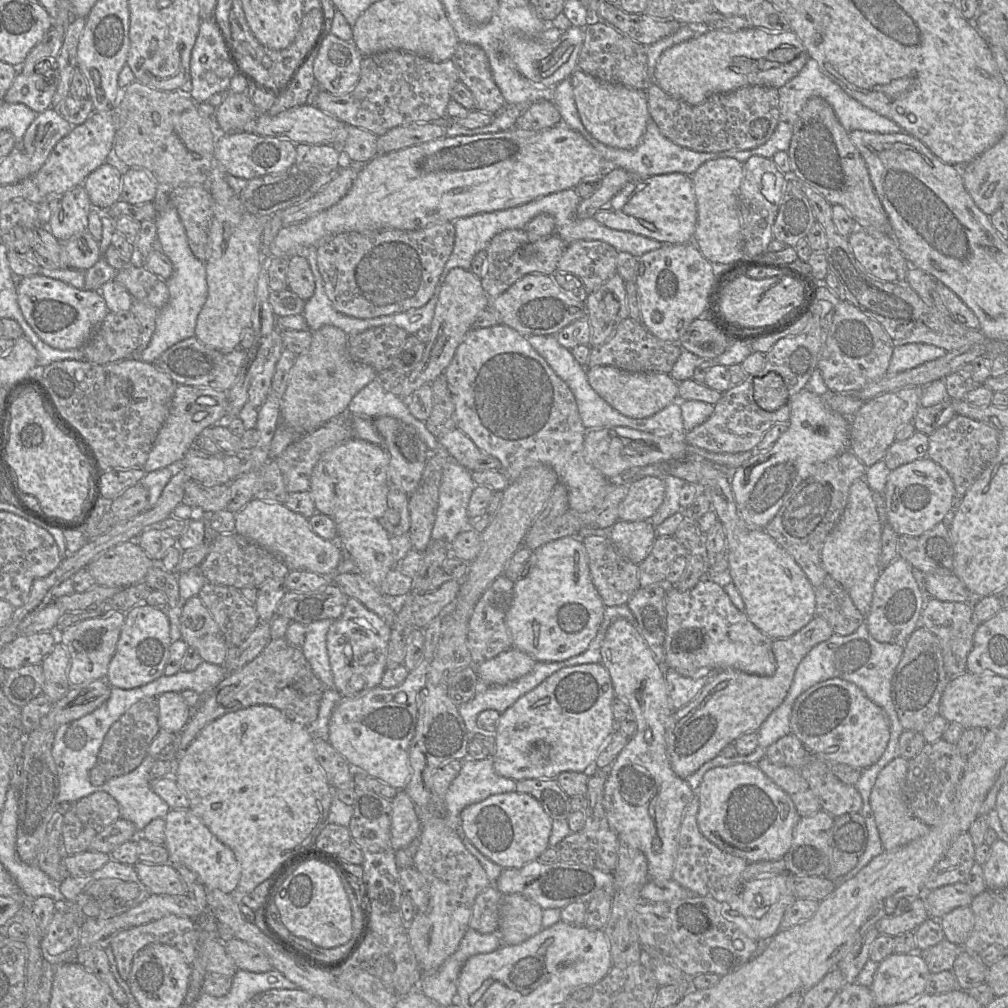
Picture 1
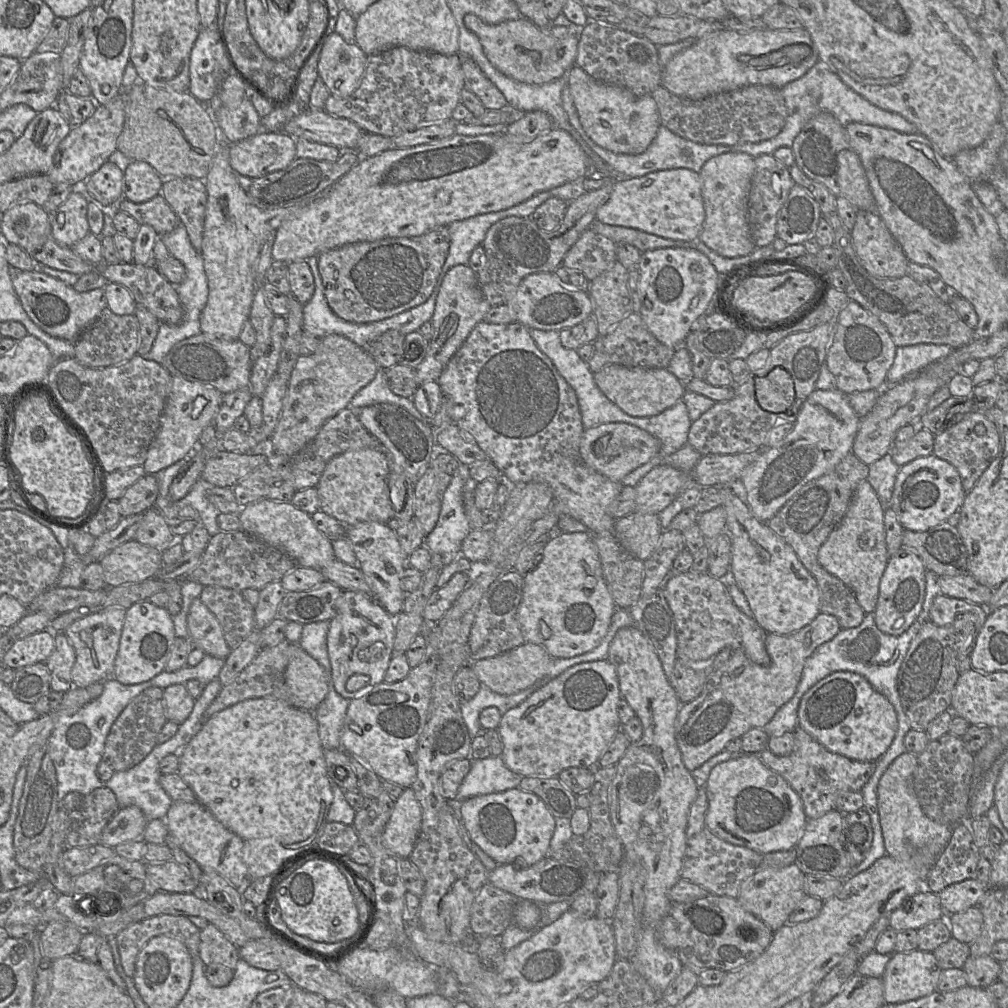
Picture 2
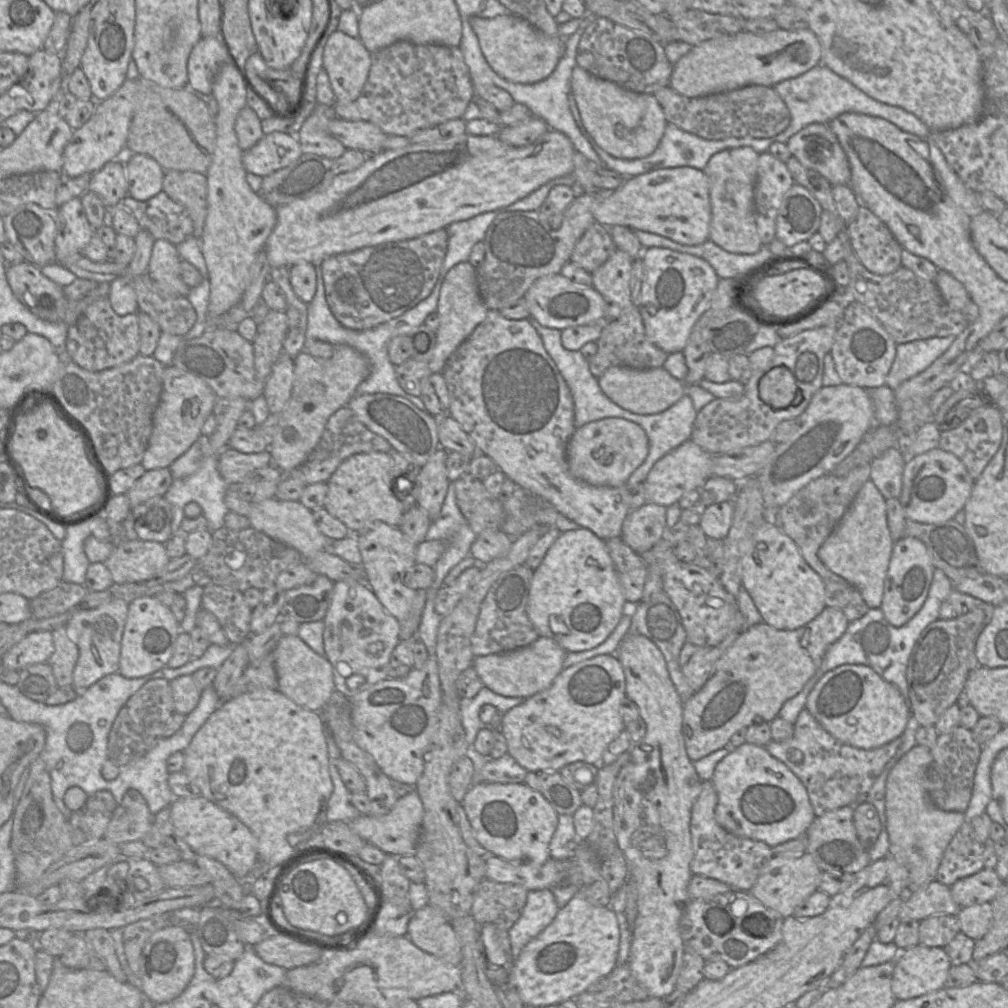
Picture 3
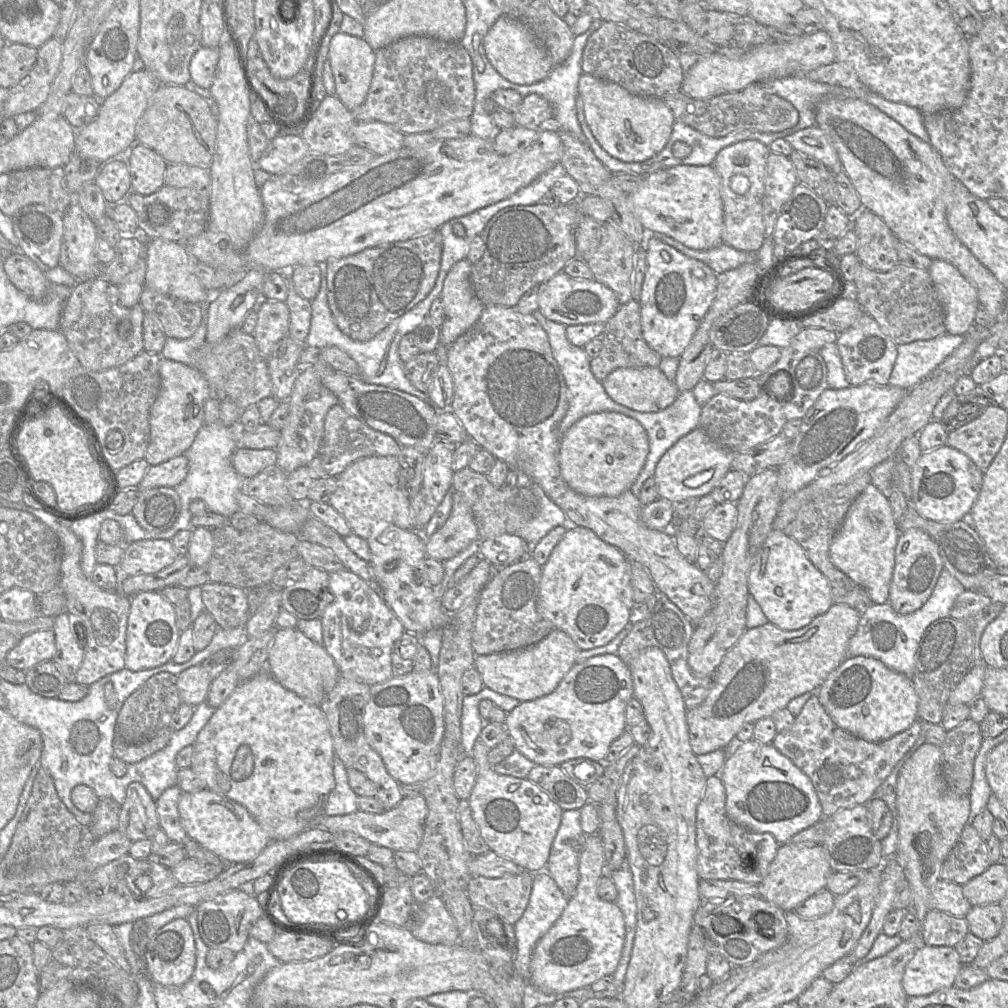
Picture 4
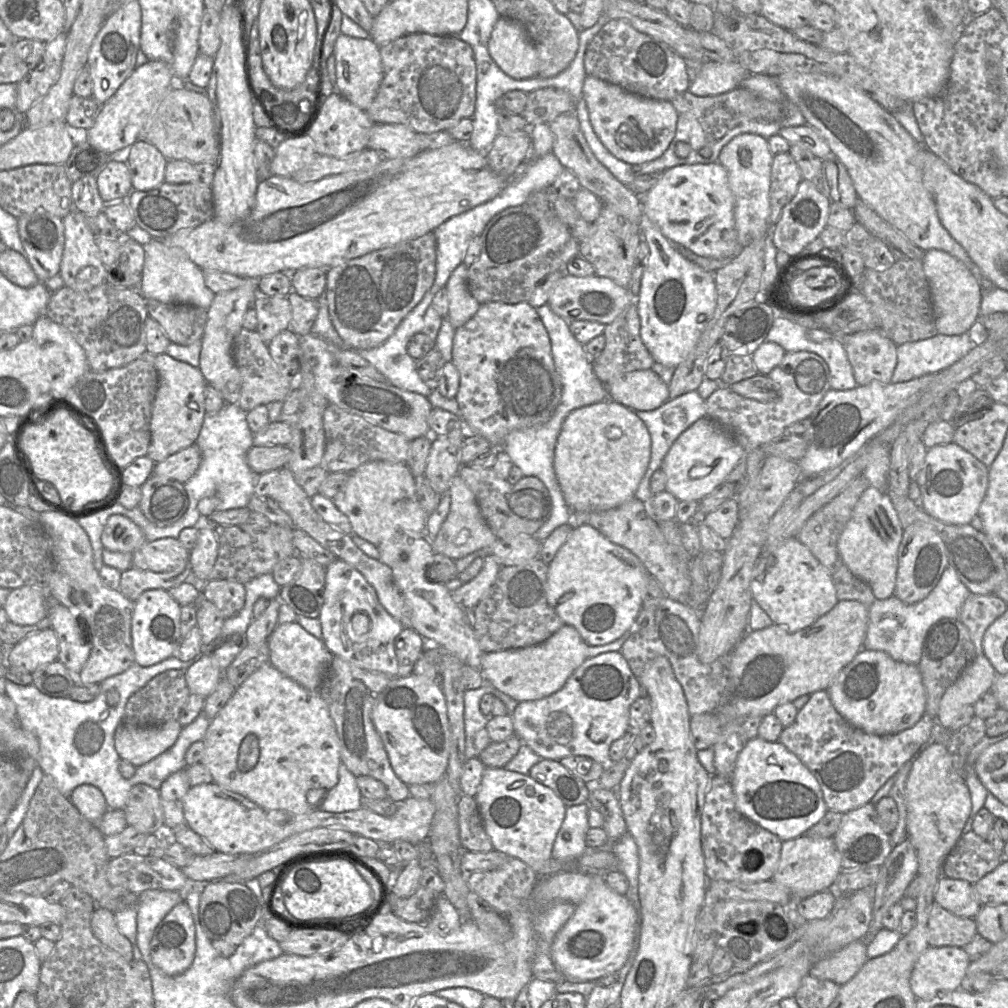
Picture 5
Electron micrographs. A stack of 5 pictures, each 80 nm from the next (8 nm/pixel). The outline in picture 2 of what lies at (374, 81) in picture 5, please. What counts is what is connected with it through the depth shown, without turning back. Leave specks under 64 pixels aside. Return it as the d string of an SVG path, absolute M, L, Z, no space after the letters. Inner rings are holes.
M333 32L326 39L318 61L318 75L328 88L330 95L349 97L360 86L364 76L368 56L354 42L349 43Z

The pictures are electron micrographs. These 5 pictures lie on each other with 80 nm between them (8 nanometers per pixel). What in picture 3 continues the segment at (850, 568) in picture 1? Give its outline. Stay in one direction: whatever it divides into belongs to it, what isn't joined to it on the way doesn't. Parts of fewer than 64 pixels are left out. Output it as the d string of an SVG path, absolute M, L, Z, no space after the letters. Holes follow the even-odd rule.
M868 480L820 547L818 556L829 570L860 591L869 608L880 608L894 545L888 526L886 499L876 485Z

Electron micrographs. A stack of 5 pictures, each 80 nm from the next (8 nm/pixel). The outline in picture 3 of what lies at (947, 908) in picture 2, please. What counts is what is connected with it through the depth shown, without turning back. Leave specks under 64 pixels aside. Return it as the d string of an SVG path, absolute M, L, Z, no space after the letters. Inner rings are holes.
M995 869L980 872L956 881L950 886L951 896L960 908L990 903L1004 884Z

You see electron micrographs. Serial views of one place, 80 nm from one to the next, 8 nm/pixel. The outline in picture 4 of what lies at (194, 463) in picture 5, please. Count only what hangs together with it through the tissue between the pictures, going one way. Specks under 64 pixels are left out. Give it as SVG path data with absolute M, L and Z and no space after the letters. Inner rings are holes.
M185 455L174 457L158 465L149 466L137 489L176 487L186 477L188 460Z

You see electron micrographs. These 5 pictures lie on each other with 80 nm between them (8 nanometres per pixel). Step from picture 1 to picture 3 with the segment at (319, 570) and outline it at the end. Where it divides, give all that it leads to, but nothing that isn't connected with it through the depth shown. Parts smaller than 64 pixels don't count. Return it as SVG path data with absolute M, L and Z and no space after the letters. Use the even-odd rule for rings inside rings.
M271 498L250 504L251 508L247 516L250 526L276 541L293 547L302 555L304 560L317 552L330 549L331 542L319 531L313 517L313 511L299 501L283 501Z

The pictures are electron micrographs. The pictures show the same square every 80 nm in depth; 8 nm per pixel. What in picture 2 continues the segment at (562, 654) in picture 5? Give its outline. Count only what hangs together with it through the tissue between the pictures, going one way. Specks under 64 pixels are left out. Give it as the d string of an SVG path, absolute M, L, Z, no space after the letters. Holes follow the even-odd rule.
M524 643L497 656L477 660L472 663L472 668L482 685L501 695L512 695L543 680L553 659L543 646Z

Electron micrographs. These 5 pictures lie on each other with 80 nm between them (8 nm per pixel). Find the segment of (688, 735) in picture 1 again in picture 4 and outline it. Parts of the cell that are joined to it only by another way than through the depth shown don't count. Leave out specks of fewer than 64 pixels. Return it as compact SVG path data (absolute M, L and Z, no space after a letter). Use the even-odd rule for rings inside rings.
M833 603L827 612L798 630L783 630L770 622L747 628L715 671L713 686L705 701L687 711L690 744L695 755L727 749L735 743L736 735L745 724L755 724L761 719L772 717L777 711L786 708L794 698L816 692L829 674L848 657L849 641L857 631L861 616L847 604Z

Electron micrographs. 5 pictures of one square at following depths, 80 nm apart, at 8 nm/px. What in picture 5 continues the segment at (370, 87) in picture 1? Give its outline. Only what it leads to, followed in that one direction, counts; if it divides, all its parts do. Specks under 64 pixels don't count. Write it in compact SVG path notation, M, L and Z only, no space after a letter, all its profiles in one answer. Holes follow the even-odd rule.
M415 33L380 47L383 80L376 97L366 109L374 123L403 124L417 133L447 131L463 118L472 118L476 105L476 63L472 47L457 36Z

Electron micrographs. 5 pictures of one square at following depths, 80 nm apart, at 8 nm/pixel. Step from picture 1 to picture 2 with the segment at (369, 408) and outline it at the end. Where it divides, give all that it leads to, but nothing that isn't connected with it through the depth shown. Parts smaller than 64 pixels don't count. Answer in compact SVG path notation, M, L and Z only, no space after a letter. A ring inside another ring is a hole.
M379 368L375 378L352 398L350 408L358 411L364 407L382 403L397 405L418 420L429 423L429 420L417 410L411 398L398 396L390 390L385 370Z

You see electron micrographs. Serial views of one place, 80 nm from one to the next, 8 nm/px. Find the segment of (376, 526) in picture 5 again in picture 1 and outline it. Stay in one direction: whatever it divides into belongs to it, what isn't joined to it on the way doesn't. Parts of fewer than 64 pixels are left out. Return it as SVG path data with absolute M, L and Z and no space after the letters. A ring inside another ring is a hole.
M357 438L326 451L315 465L310 481L316 513L329 516L335 523L357 518L379 520L387 507L388 466L389 454L385 449Z

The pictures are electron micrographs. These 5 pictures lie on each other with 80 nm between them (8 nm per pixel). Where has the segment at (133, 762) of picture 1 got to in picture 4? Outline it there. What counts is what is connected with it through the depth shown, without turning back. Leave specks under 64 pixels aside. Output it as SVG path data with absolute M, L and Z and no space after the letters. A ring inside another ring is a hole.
M160 672L151 676L124 702L119 712L115 738L127 744L139 744L150 740L160 731L169 728L174 714L182 702L177 687L178 676L170 672Z

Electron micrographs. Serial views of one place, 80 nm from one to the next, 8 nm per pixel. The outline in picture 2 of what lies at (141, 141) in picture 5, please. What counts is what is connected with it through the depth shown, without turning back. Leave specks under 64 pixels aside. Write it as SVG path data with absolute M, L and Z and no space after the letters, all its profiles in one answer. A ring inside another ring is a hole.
M124 162L123 197L134 203L149 201L161 194L164 179L147 162Z

